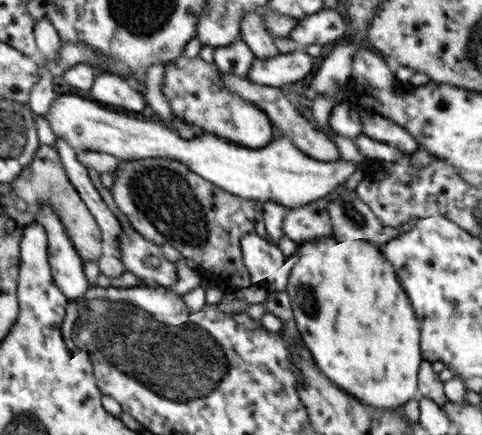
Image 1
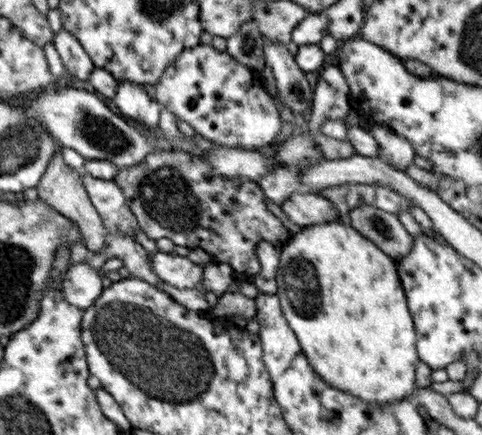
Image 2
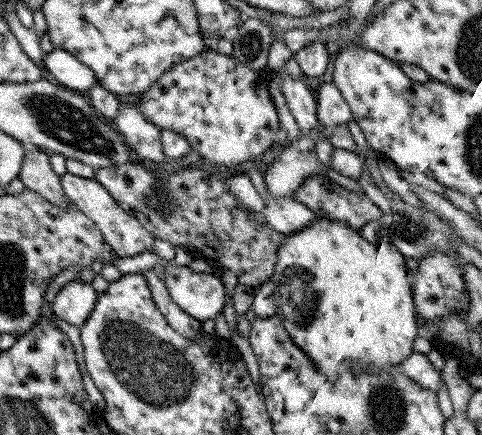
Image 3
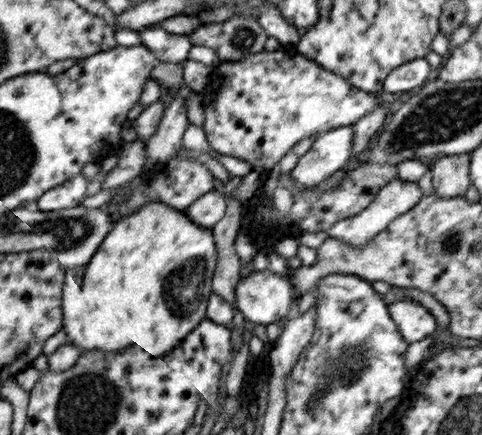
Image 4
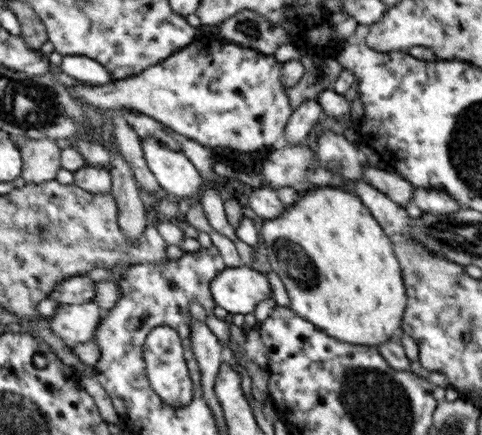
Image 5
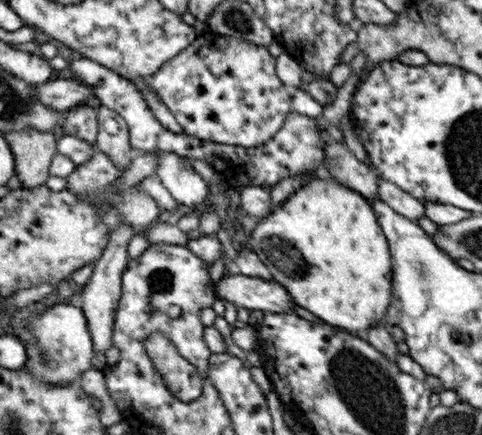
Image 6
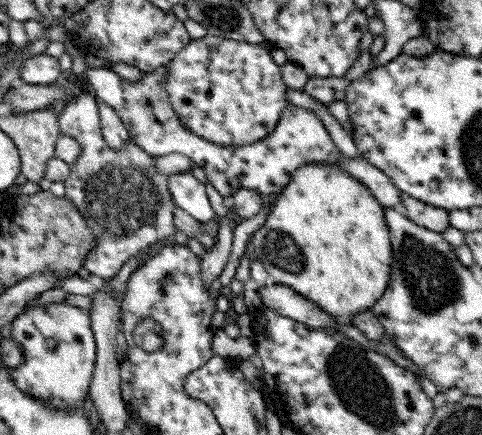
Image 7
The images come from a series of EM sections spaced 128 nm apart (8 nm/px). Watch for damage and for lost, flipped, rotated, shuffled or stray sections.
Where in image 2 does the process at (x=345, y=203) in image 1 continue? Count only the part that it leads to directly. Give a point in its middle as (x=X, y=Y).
(x=385, y=230)

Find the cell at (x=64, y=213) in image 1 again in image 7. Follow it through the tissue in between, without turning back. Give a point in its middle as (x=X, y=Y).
(x=36, y=135)

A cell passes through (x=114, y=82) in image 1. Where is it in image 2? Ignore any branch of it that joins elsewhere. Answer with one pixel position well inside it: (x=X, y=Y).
(x=136, y=103)

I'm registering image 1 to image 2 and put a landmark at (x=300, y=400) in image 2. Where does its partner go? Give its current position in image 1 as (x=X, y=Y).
(x=317, y=397)

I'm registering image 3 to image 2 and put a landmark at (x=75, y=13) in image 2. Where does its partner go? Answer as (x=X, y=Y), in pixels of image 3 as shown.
(x=66, y=21)

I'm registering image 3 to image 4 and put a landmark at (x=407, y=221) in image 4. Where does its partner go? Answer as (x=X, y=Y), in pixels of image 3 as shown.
(x=77, y=212)

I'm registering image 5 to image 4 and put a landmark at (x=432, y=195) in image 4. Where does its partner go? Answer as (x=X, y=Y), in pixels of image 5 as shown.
(x=62, y=182)

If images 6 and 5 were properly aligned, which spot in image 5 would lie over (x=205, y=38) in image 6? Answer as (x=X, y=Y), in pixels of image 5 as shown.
(x=204, y=39)

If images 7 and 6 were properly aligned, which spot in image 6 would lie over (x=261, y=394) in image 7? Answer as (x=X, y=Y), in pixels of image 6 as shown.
(x=267, y=386)

